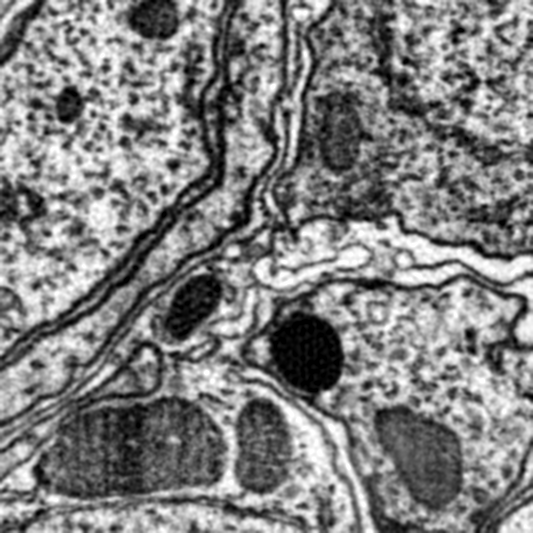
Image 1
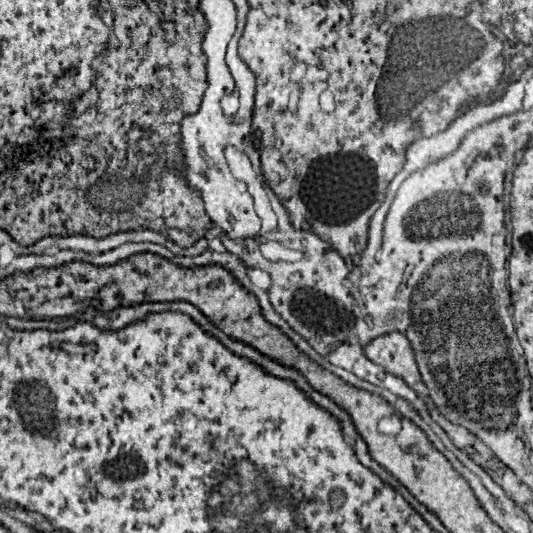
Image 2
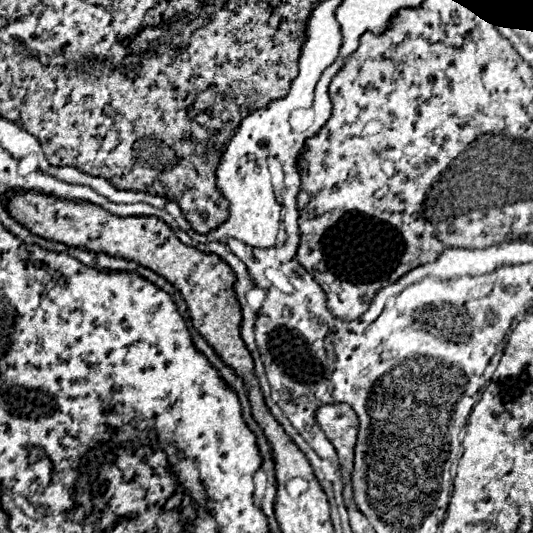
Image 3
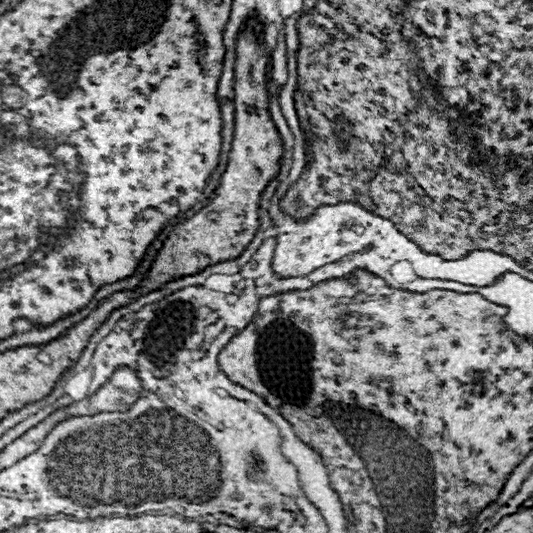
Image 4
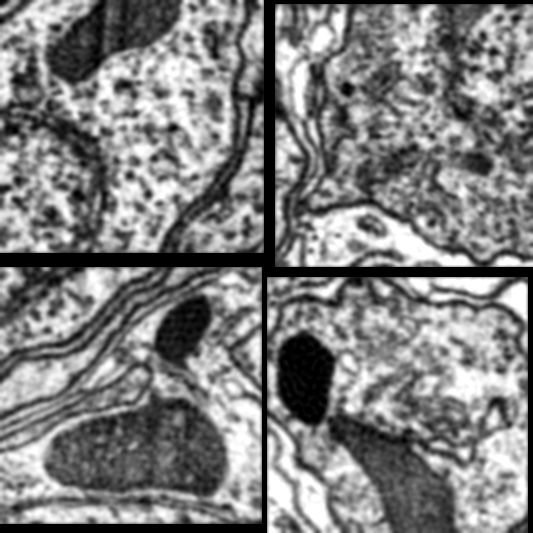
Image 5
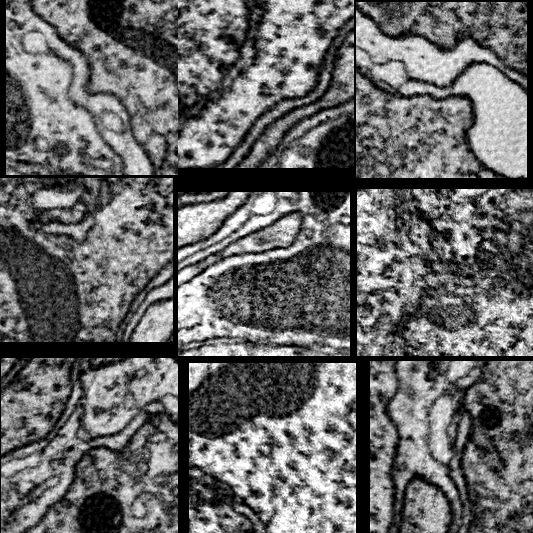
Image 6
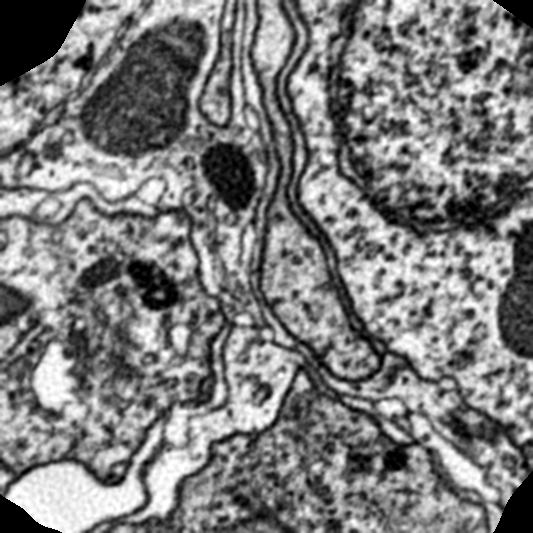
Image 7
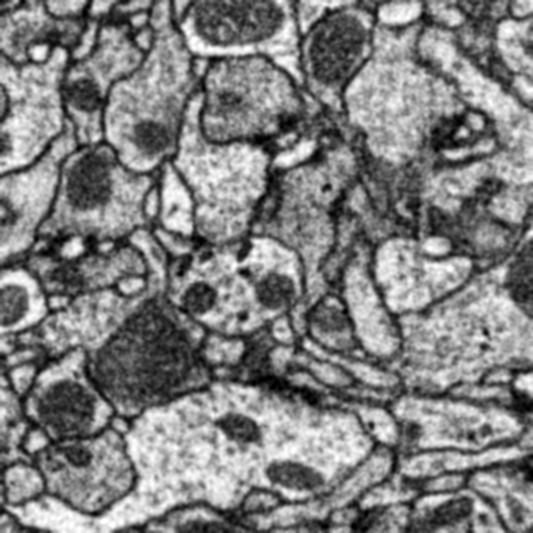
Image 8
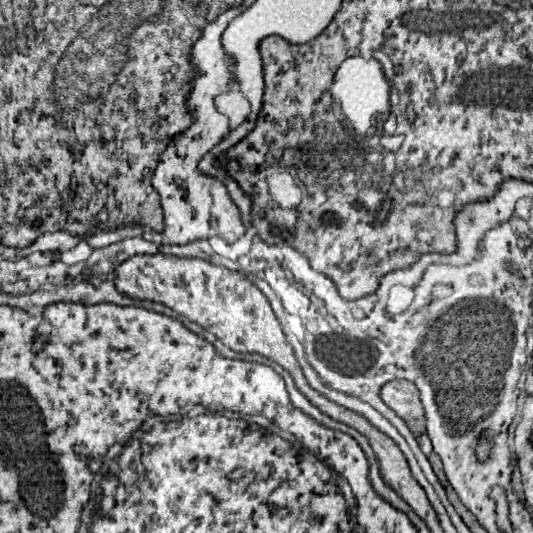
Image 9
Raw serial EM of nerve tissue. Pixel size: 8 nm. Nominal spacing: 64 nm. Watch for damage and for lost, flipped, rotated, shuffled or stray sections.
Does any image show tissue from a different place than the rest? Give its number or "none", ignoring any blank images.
8

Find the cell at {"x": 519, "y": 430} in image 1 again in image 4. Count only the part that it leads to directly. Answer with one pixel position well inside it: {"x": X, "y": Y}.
{"x": 411, "y": 362}

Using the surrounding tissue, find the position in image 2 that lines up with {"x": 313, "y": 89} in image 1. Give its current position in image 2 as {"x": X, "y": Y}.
{"x": 79, "y": 227}

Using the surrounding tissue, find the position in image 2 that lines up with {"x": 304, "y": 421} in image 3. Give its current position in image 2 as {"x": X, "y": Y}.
{"x": 364, "y": 366}

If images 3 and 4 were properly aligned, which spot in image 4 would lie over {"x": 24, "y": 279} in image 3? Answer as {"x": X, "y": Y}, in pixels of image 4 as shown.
{"x": 185, "y": 35}

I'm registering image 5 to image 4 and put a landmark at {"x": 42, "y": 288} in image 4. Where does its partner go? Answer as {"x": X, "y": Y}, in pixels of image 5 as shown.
{"x": 61, "y": 295}

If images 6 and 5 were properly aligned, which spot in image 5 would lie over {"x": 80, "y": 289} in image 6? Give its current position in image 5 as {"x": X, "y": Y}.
{"x": 454, "y": 514}

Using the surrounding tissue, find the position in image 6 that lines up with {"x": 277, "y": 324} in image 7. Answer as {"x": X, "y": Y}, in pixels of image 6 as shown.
{"x": 70, "y": 403}

